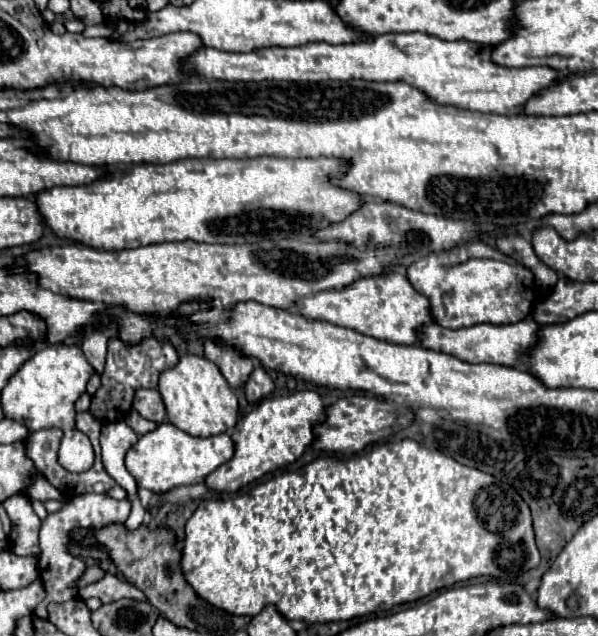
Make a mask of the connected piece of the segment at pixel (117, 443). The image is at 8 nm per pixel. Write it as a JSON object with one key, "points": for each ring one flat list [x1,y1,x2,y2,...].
{"points":[[116,421,116,423,106,423,102,425,102,433,100,433,100,447,102,447,102,463,104,469,108,471,108,475,128,491,128,499,132,503,132,513,126,519,126,527,128,529,136,529,142,521,146,511,142,509,140,501,138,501,138,487,134,477,128,473,128,469,124,467,124,455,126,451,138,441,138,435,124,423,124,421]]}

